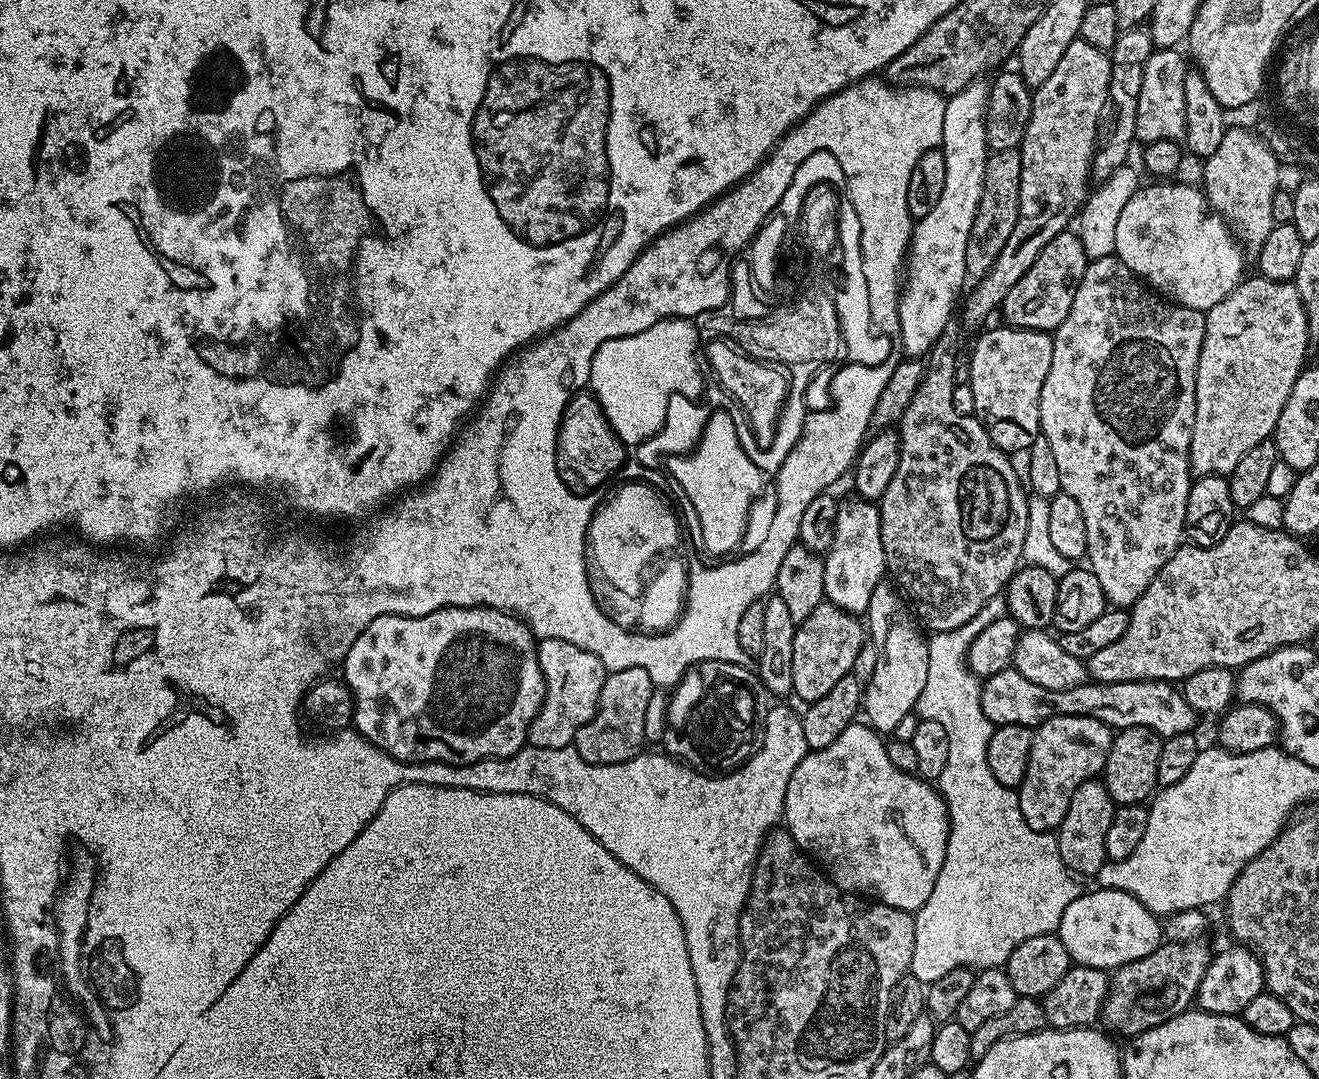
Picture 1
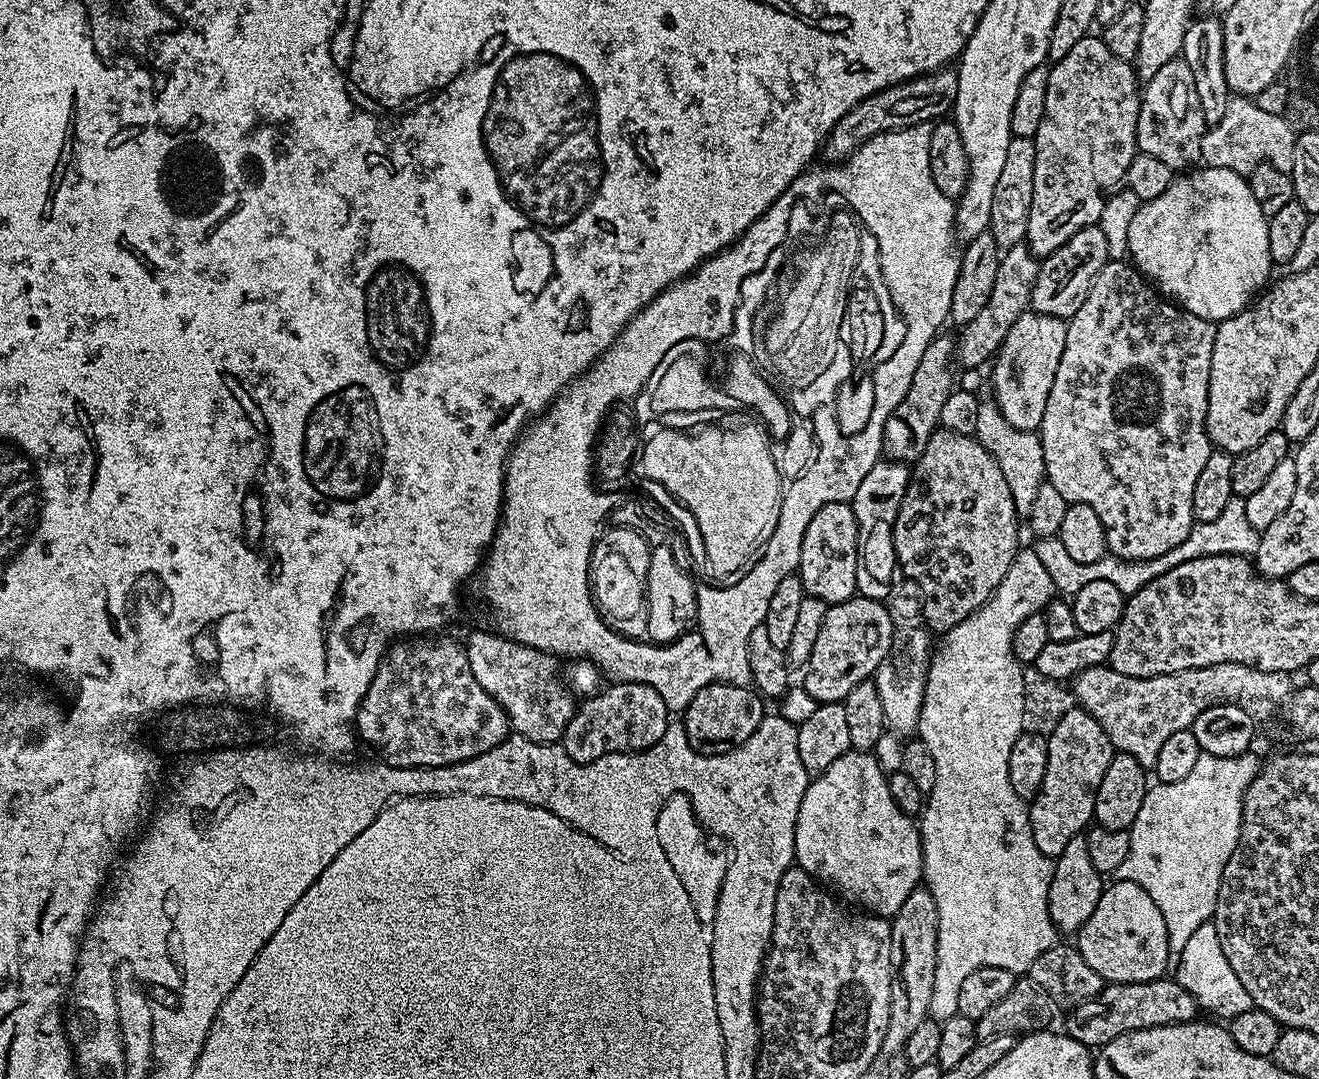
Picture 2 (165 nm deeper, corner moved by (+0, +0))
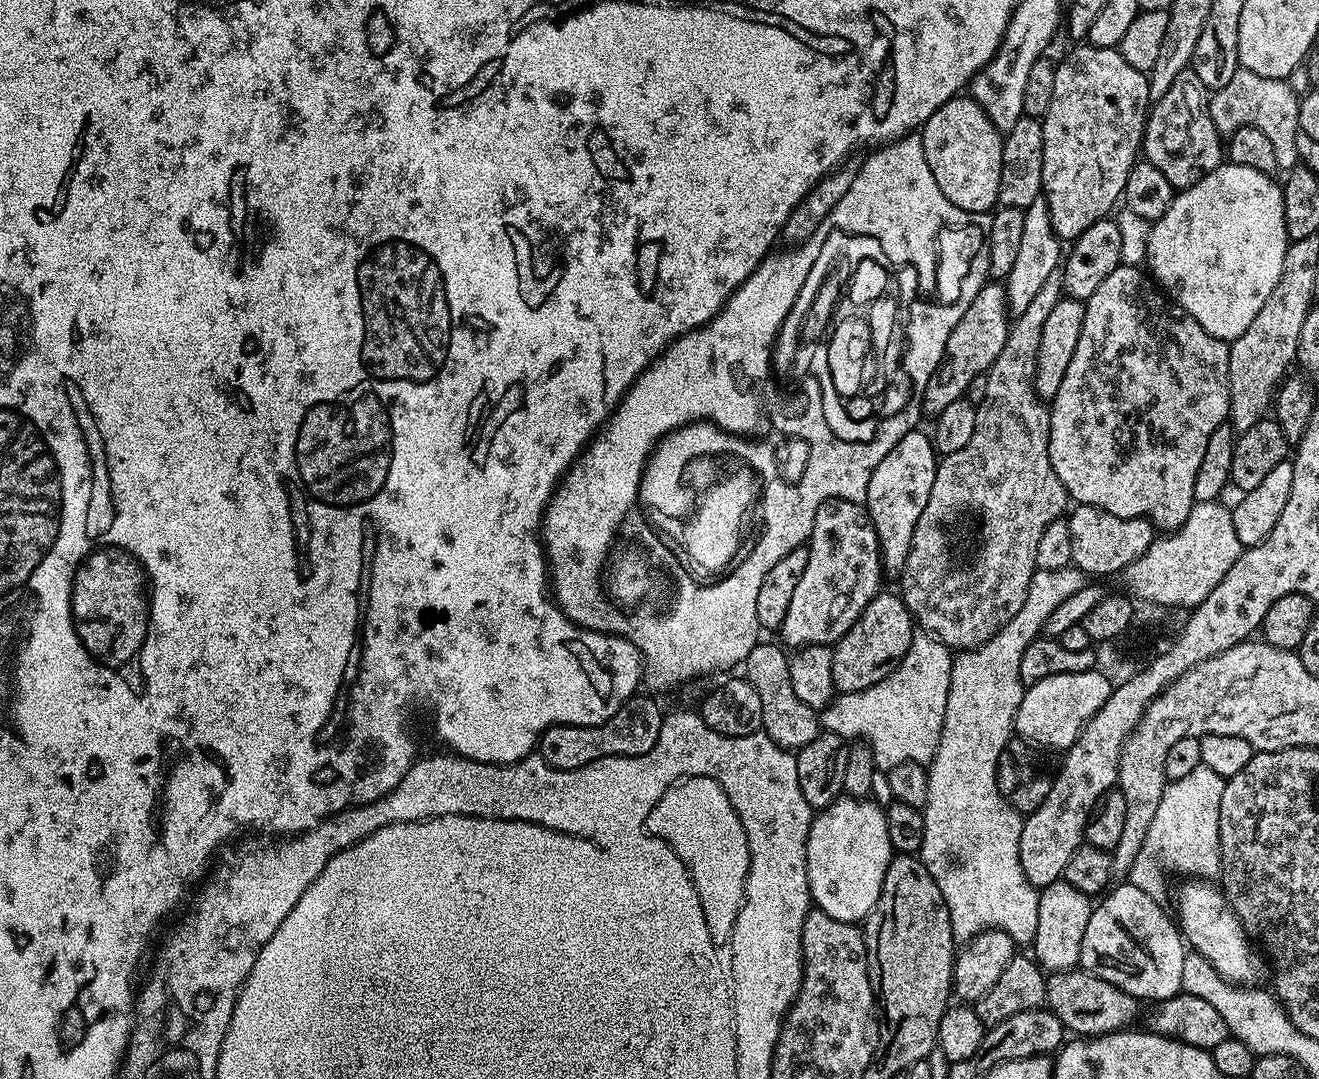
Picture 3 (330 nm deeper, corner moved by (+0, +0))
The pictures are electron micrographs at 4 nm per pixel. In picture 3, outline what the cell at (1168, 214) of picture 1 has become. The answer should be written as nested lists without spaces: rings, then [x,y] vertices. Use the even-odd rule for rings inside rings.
[[[1221,163],[1194,186],[1179,189],[1172,197],[1170,210],[1151,221],[1146,268],[1153,281],[1187,310],[1206,334],[1225,342],[1237,340],[1254,322],[1258,310],[1278,286],[1278,278],[1282,278],[1282,260],[1290,241],[1286,234],[1284,190],[1272,179],[1269,173],[1250,166]]]

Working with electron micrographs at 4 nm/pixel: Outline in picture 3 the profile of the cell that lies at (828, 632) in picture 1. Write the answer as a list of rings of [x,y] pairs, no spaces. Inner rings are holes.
[[[895,591],[892,592],[877,592],[866,610],[862,610],[858,622],[854,622],[854,626],[850,626],[850,630],[846,630],[843,638],[837,640],[832,648],[837,693],[866,690],[874,686],[894,671],[910,650],[914,633],[912,614],[903,599]]]

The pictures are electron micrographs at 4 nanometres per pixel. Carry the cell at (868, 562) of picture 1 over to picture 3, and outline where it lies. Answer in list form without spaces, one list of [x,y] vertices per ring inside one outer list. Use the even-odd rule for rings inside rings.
[[[920,431],[907,432],[902,442],[898,442],[898,446],[894,446],[894,450],[890,450],[890,454],[886,454],[878,466],[874,466],[874,474],[870,474],[866,507],[878,534],[880,563],[883,571],[887,575],[889,572],[892,578],[899,577],[906,560],[910,558],[914,526],[918,526],[918,518],[934,486],[938,453],[933,437]]]

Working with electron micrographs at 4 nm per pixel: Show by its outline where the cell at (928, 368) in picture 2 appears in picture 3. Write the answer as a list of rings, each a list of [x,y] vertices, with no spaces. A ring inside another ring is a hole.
[[[989,282],[982,290],[978,290],[978,298],[970,302],[970,310],[962,314],[962,322],[954,326],[946,342],[944,361],[936,367],[936,373],[932,375],[926,386],[922,411],[925,417],[940,416],[942,410],[950,406],[950,402],[959,400],[965,395],[967,386],[976,375],[987,373],[998,358],[998,354],[1002,354],[1002,346],[1006,346],[1009,327],[1008,295],[1004,285],[1000,282]]]

